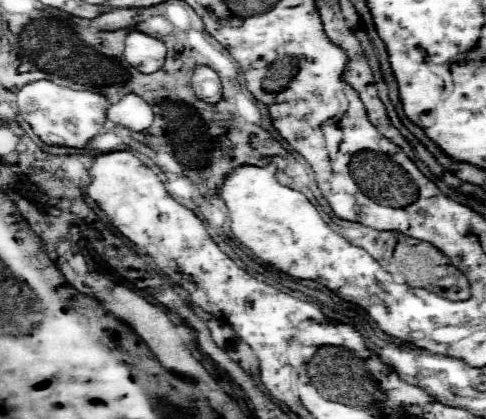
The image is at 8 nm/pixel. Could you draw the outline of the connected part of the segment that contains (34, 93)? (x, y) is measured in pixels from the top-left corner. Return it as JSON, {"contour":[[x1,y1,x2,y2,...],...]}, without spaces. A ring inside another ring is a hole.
{"contour":[[39,80,25,86,25,90,17,96,19,112,23,120,33,128,33,132,45,142,45,144,57,144,57,146,71,146,71,148,83,148,93,136,97,136,103,130,105,114,109,104,105,104,103,96,89,90,71,90,65,86,57,86,51,80]]}

